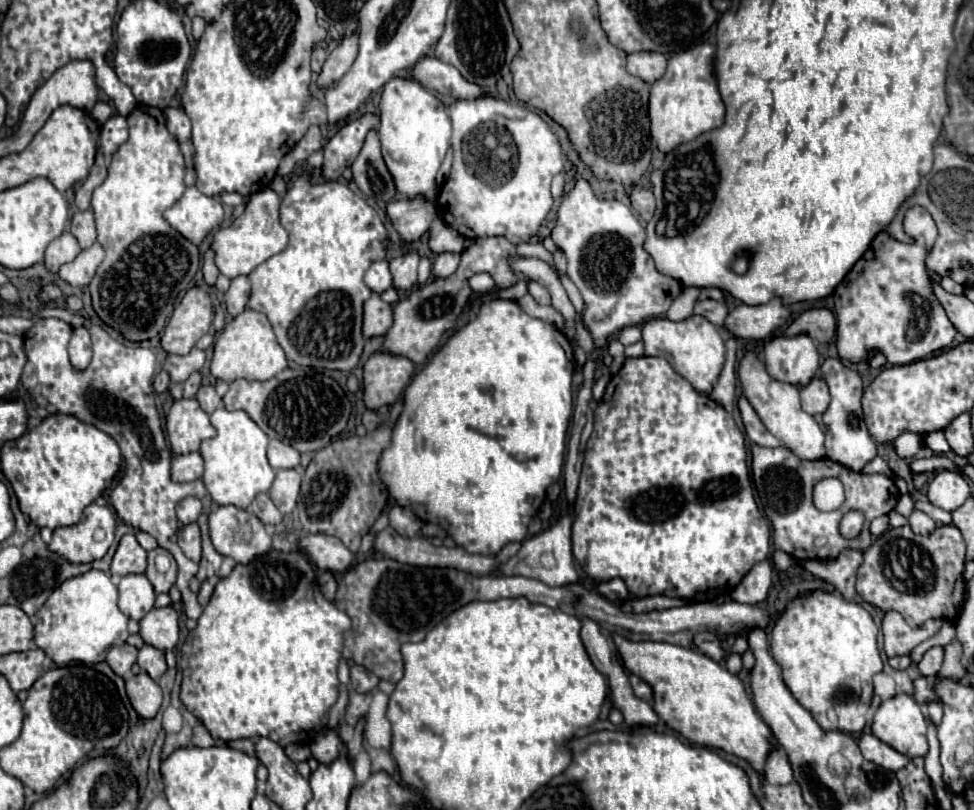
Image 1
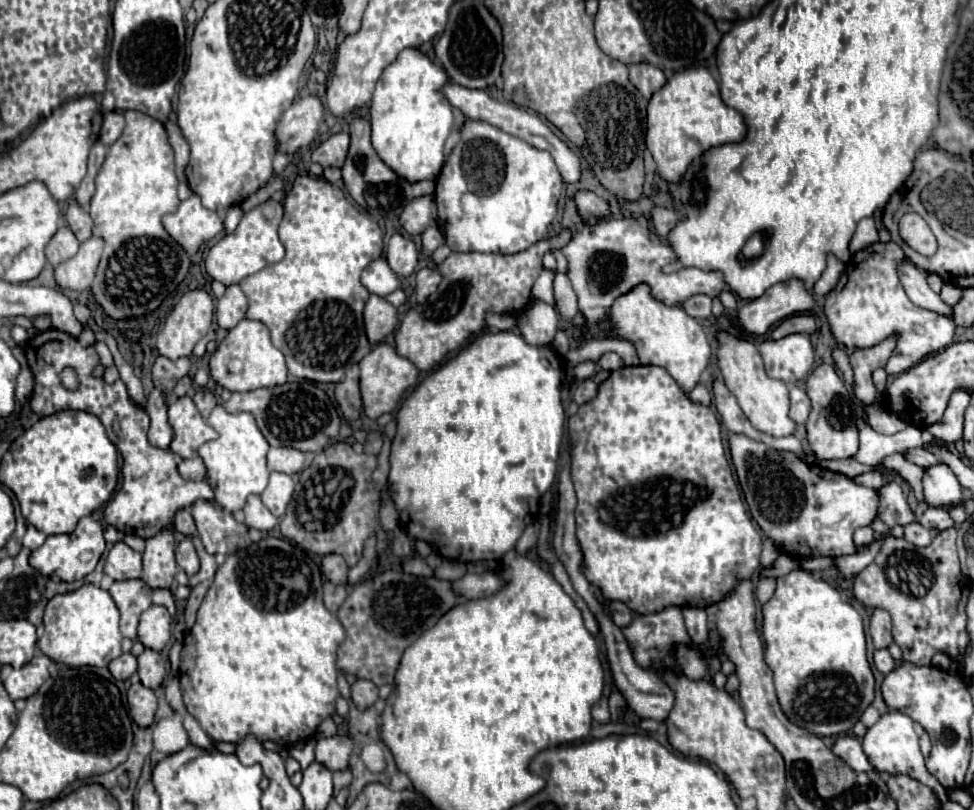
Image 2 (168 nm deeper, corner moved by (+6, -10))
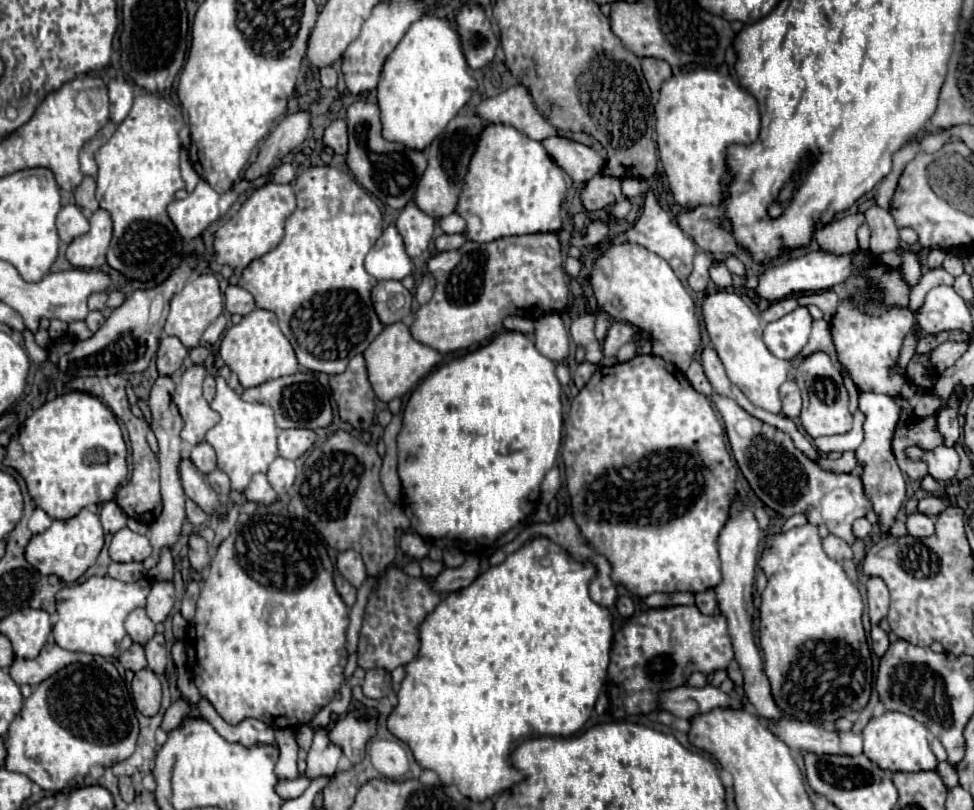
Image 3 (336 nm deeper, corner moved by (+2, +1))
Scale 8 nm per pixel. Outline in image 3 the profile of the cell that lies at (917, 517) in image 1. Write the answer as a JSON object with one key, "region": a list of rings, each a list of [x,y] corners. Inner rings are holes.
{"region":[[[910,514],[908,520],[906,520],[906,528],[908,528],[908,534],[910,536],[916,536],[916,538],[926,538],[926,536],[932,536],[934,534],[934,520],[928,518],[926,514]]]}

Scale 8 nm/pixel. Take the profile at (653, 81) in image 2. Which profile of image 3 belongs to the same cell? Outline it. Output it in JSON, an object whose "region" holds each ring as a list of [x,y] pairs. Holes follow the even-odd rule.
{"region":[[[642,58],[642,72],[644,72],[644,78],[646,78],[652,94],[658,94],[662,82],[672,76],[668,62],[658,60],[658,58]]]}

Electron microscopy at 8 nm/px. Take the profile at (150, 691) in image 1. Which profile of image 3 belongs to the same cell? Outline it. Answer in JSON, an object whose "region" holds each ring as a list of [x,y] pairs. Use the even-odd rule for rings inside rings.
{"region":[[[144,668],[134,674],[132,696],[134,696],[134,704],[138,712],[142,712],[144,716],[154,716],[158,712],[162,690],[160,690],[160,680],[156,678],[152,670]]]}

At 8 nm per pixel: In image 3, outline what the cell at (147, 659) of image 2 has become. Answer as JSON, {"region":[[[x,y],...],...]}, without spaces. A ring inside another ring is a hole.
{"region":[[[156,634],[146,646],[146,660],[148,660],[148,666],[154,670],[154,674],[164,674],[166,670],[166,662],[168,662],[168,652],[166,652],[166,646],[164,646],[164,636],[162,634]]]}

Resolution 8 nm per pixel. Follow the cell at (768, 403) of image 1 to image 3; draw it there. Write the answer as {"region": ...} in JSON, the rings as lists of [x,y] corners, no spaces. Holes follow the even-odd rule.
{"region":[[[718,290],[706,294],[702,300],[702,320],[708,330],[712,348],[718,352],[726,376],[736,384],[758,408],[764,408],[772,414],[780,414],[780,396],[778,388],[786,382],[788,360],[776,358],[762,340],[762,322],[760,316],[750,310],[750,306],[736,292]]]}

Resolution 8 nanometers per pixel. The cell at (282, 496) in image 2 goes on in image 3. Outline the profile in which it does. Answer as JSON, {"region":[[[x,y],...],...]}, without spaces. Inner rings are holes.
{"region":[[[278,456],[268,468],[268,480],[276,494],[286,494],[296,480],[296,464],[292,460]]]}

